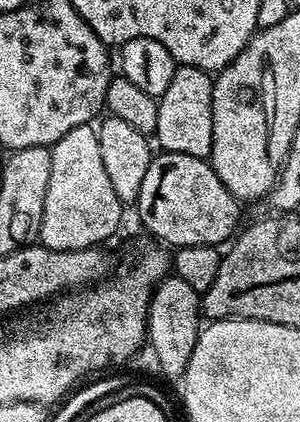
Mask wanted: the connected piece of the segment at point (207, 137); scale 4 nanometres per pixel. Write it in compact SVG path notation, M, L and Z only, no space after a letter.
M177 65L170 88L158 99L158 128L154 135L160 141L159 149L169 154L185 154L207 159L214 140L214 116L212 115L212 79L207 70L193 66Z

